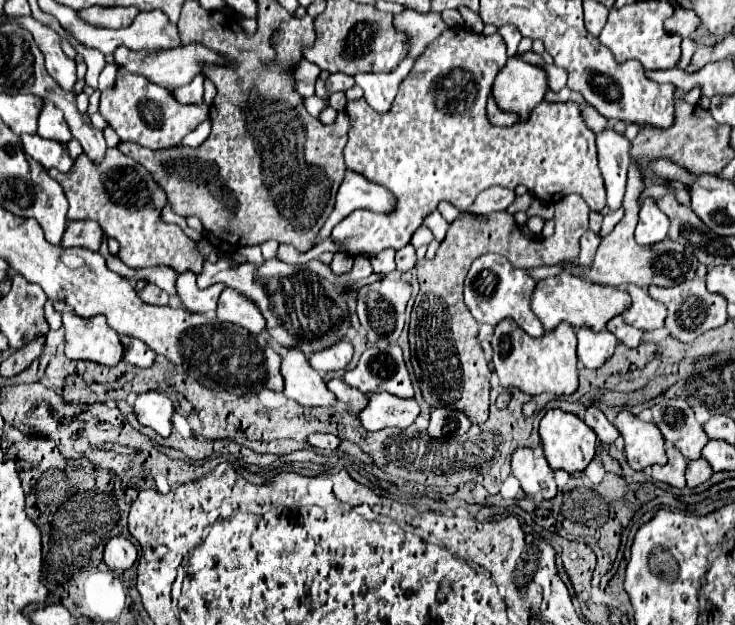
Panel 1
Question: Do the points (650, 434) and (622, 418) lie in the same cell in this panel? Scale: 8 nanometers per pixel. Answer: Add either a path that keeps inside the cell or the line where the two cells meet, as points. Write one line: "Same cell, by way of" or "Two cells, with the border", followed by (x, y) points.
Same cell, by way of (636, 425)

